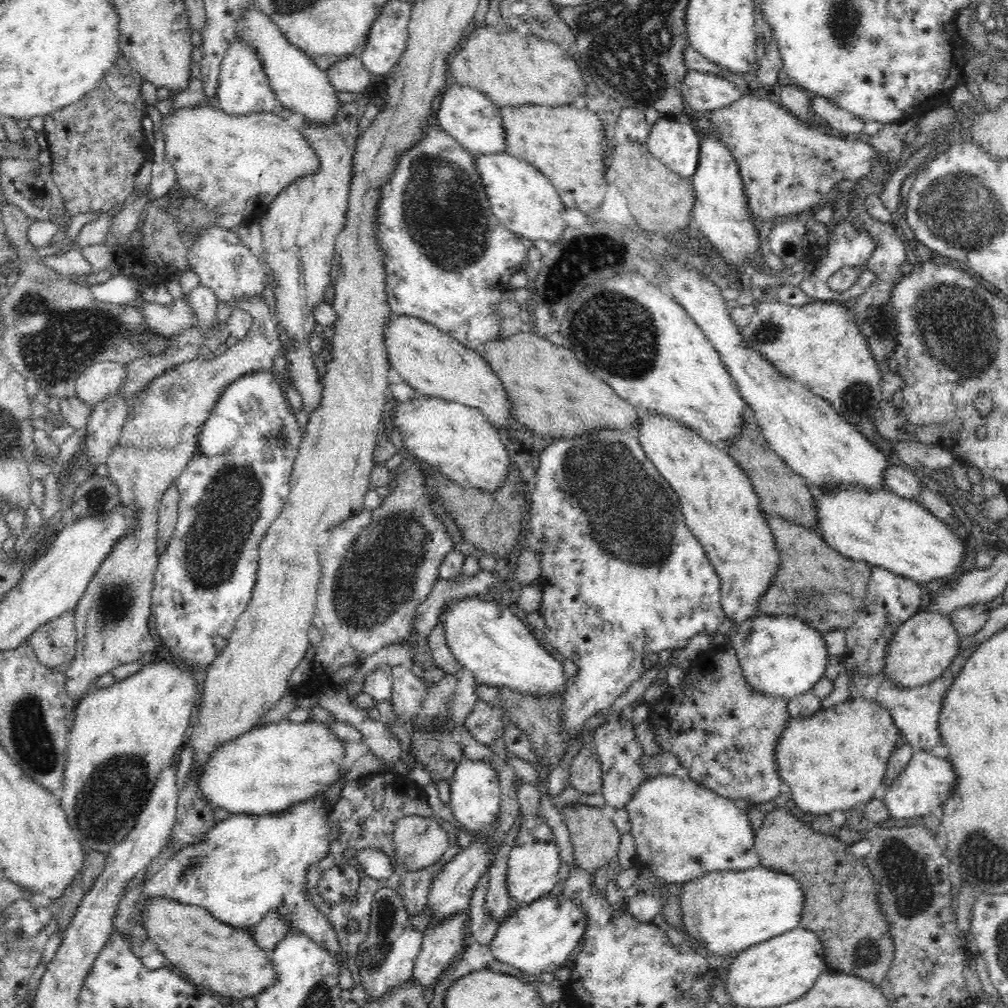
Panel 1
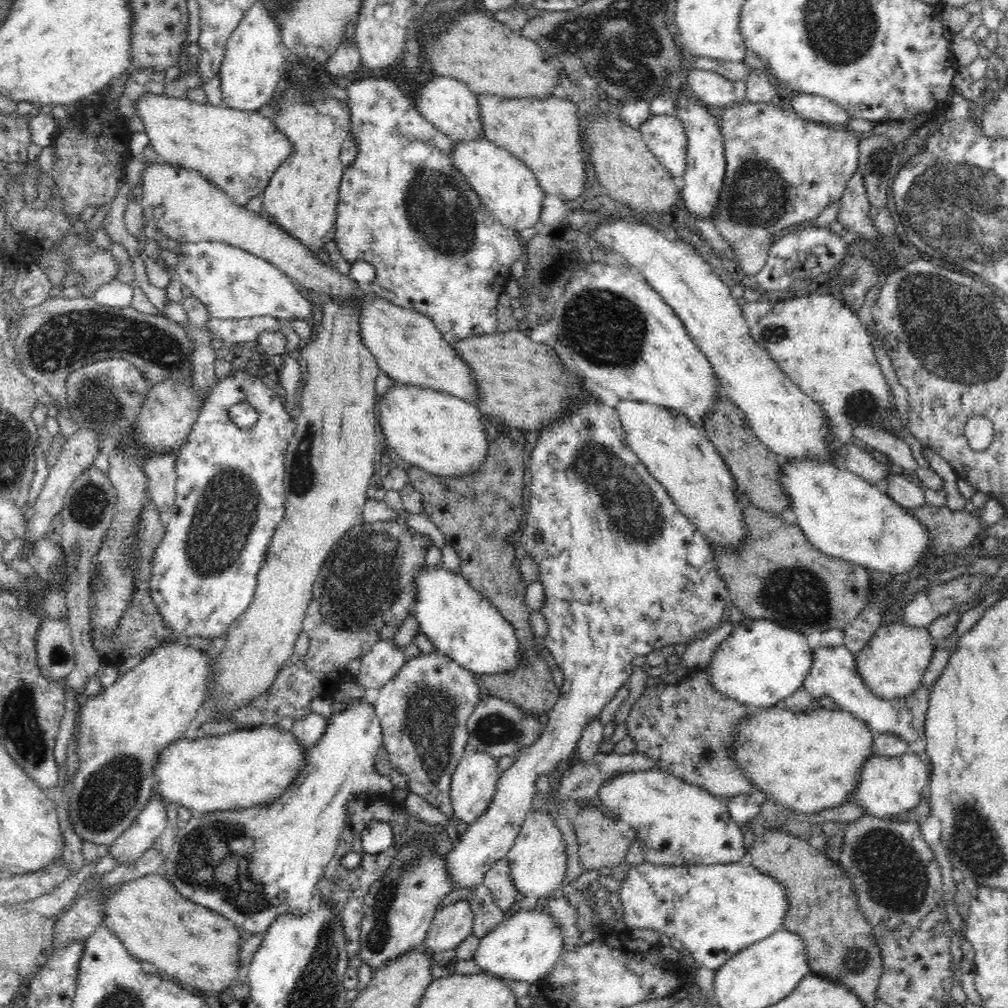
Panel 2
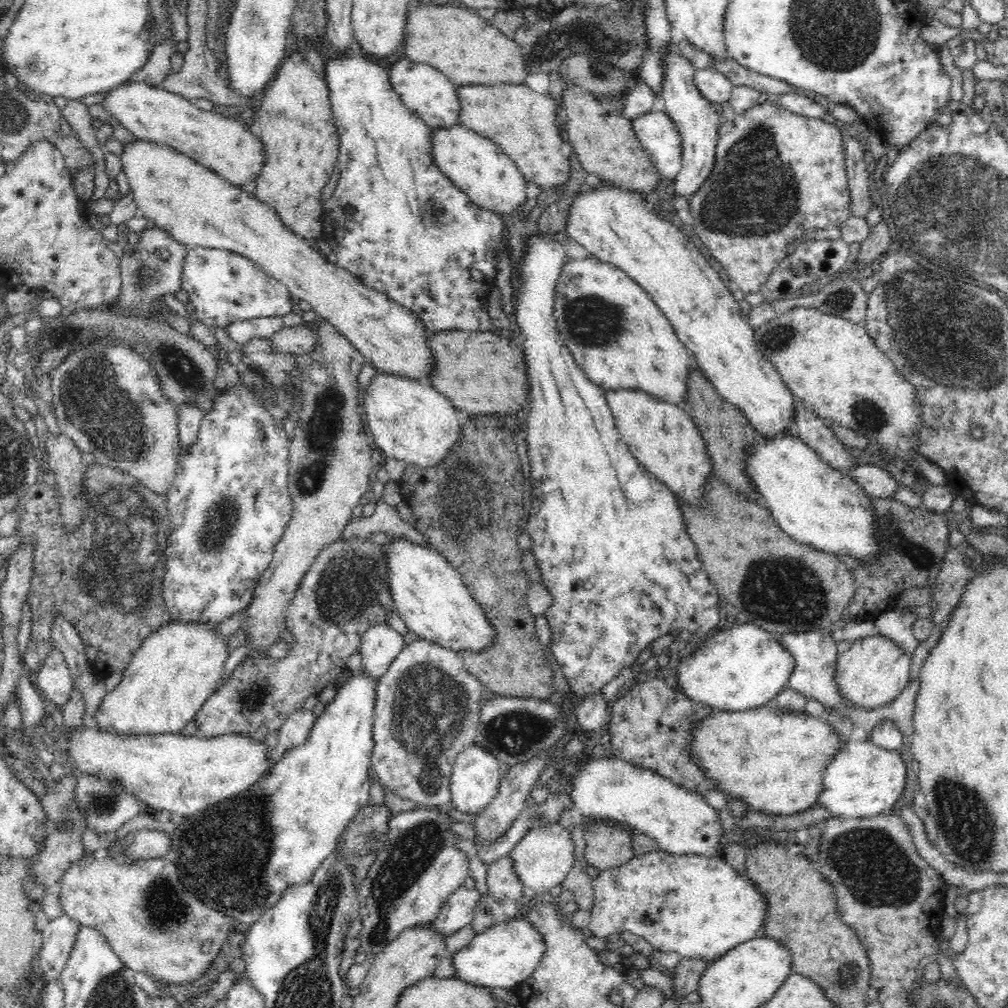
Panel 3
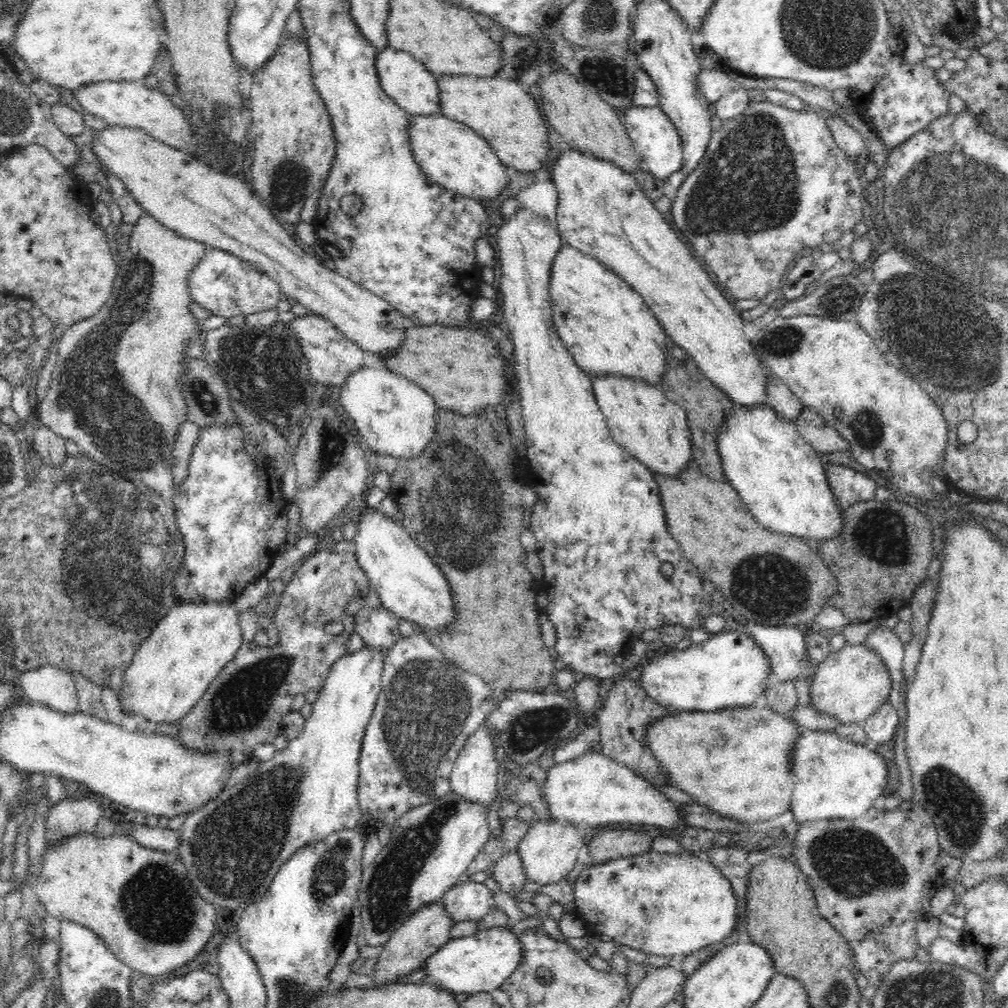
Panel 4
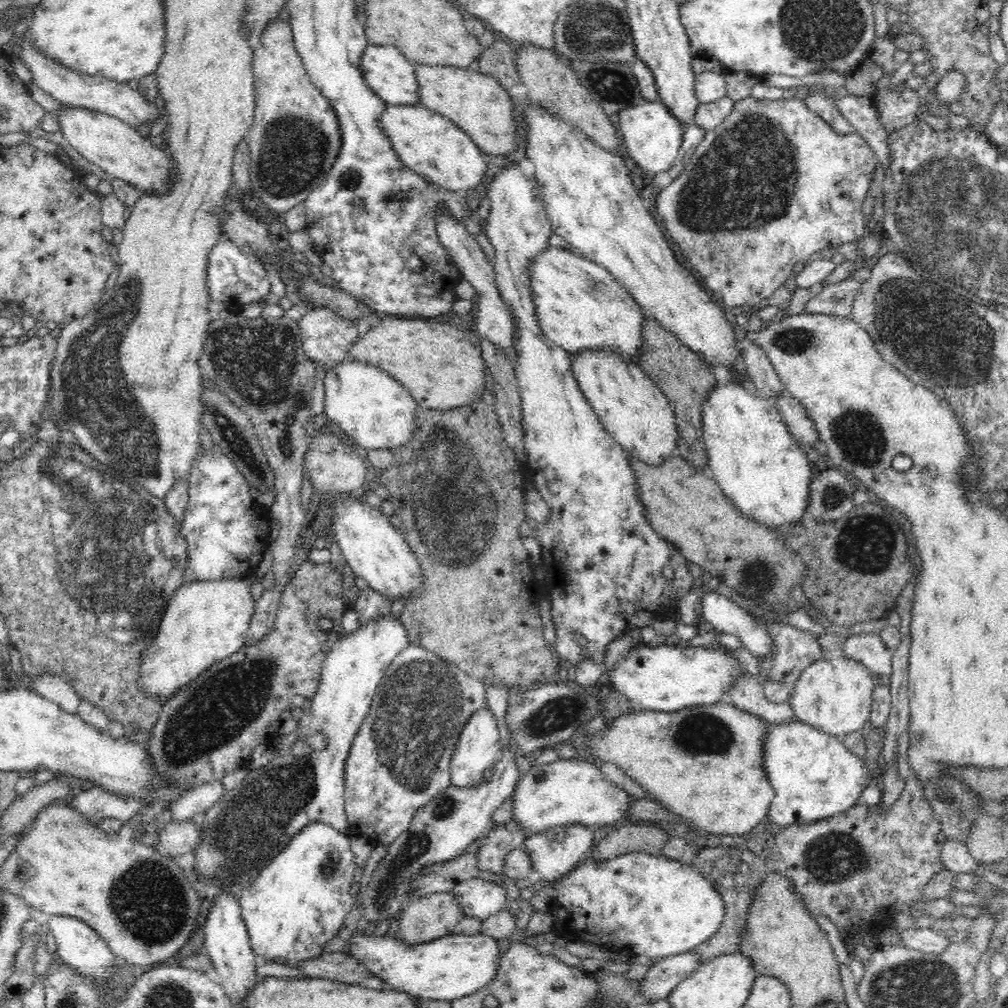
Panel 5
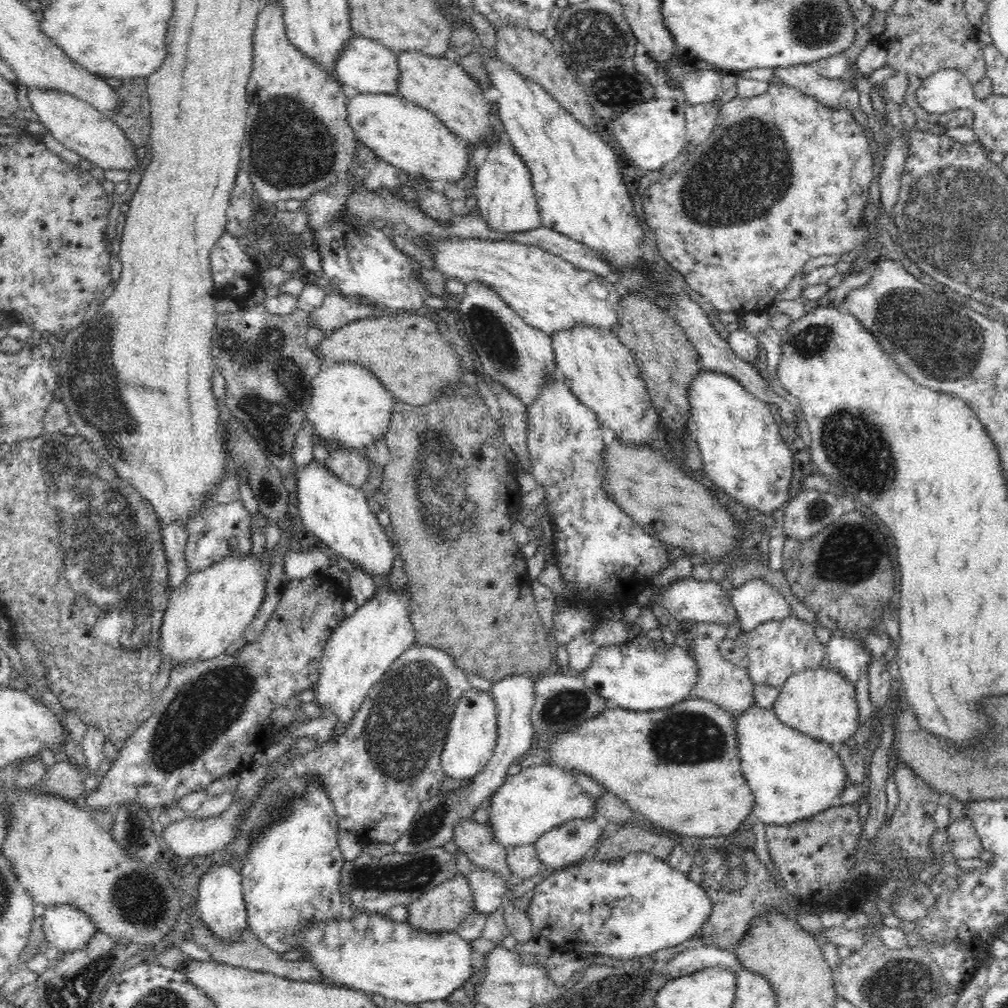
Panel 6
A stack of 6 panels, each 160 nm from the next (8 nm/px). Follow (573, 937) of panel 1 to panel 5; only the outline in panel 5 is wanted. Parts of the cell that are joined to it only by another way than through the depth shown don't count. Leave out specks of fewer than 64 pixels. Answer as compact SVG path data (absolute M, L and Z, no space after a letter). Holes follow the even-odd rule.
M370 927L360 934L352 934L348 952L363 964L367 971L385 984L385 988L401 990L416 998L425 1000L452 1001L469 994L474 994L484 986L488 986L497 975L499 967L498 943L496 938L479 933L478 935L451 934L436 940L406 945L400 937L389 935L384 928Z

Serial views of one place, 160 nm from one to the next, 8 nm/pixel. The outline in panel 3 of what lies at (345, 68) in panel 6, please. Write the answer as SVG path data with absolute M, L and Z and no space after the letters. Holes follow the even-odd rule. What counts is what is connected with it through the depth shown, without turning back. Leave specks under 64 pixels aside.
M401 55L398 61L392 64L389 79L406 108L421 118L430 128L442 127L445 129L461 124L457 87L449 78L446 78L446 75L438 72L433 66L412 62L406 56Z

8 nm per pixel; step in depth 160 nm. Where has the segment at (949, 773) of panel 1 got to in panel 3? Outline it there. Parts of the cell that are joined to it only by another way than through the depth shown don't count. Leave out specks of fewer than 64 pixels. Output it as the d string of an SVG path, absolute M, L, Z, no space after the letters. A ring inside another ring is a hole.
M844 741L824 775L824 792L818 805L834 817L867 818L892 812L909 781L907 766L901 753L876 746L872 741Z

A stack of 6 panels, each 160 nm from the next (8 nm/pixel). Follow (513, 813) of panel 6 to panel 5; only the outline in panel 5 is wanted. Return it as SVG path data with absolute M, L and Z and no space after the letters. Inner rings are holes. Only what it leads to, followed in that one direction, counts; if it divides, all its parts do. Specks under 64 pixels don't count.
M582 756L532 765L521 775L511 796L514 801L513 820L524 829L525 838L554 826L580 824L595 829L620 824L628 820L629 806L634 800L621 787L606 781L600 766Z

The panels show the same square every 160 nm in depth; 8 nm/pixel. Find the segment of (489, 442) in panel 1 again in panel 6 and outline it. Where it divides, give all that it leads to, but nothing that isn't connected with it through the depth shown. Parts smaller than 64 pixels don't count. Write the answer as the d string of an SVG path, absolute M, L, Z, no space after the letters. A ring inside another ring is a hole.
M354 362L328 363L312 382L312 396L306 407L305 420L313 426L315 438L322 443L336 442L340 449L362 451L378 440L384 441L384 434L390 426L391 412L396 398L385 389L374 374Z

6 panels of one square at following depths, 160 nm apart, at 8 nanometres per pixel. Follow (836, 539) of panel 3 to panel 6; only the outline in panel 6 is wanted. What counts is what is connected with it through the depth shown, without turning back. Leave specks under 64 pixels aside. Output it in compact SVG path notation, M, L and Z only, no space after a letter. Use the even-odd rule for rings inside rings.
M714 371L696 374L688 400L693 438L698 442L706 481L739 507L780 513L788 503L792 453L782 440L768 405L734 378Z

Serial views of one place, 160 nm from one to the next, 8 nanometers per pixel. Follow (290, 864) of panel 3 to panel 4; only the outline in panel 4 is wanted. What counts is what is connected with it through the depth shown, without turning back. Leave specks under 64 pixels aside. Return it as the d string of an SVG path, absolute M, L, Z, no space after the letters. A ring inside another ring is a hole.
M362 647L361 650L347 652L343 657L338 658L336 664L330 667L328 676L326 677L322 690L319 691L317 701L312 704L312 714L306 719L302 732L296 738L288 740L288 746L285 749L276 751L275 755L268 761L260 763L258 768L249 773L248 778L236 783L235 786L228 787L224 792L221 792L208 801L205 806L198 810L192 811L179 832L181 844L178 854L186 867L190 882L198 894L204 898L206 902L218 906L218 912L222 908L244 908L250 903L256 902L262 898L262 895L269 889L273 883L278 869L298 850L302 850L302 846L310 846L314 842L324 842L324 838L331 834L338 833L340 830L353 830L359 827L362 811L358 805L358 778L359 778L359 758L362 748L363 736L368 726L369 720L373 715L378 695L382 688L382 672L384 670L384 658L388 651L382 651L374 647Z

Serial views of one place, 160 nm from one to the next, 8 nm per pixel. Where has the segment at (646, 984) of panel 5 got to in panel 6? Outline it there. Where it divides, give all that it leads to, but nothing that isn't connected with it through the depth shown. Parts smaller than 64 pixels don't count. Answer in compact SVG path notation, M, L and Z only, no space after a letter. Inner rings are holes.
M701 943L692 949L679 952L661 966L662 972L660 973L666 975L668 980L710 968L710 966L733 970L736 973L743 969L733 949L720 949Z

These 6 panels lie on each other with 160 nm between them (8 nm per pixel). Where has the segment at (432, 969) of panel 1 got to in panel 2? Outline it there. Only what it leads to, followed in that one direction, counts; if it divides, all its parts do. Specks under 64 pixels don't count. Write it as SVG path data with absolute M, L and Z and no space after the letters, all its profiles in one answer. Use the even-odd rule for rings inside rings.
M467 899L443 906L436 913L423 945L432 955L455 949L473 933L474 923L474 914Z

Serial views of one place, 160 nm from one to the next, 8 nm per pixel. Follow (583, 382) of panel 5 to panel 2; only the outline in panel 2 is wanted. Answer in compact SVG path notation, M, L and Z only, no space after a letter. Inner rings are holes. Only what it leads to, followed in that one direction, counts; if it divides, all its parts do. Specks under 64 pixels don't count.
M620 399L615 409L625 430L628 447L638 455L648 472L662 483L690 523L706 537L708 544L726 551L737 551L745 539L745 520L737 498L737 482L724 462L723 456L704 436L700 426L692 424L686 415L678 411L640 401Z

